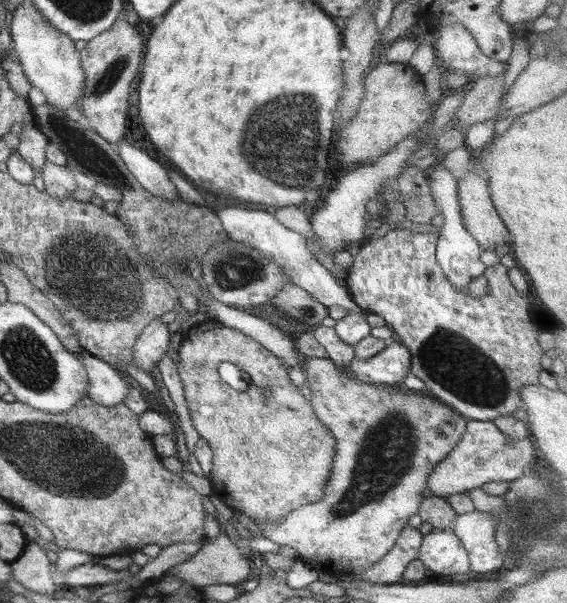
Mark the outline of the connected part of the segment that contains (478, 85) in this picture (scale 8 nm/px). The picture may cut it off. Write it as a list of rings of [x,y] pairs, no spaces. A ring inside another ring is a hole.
[[[504,72],[497,76],[473,78],[471,88],[455,111],[458,117],[456,127],[467,130],[471,125],[496,118],[503,93]]]

